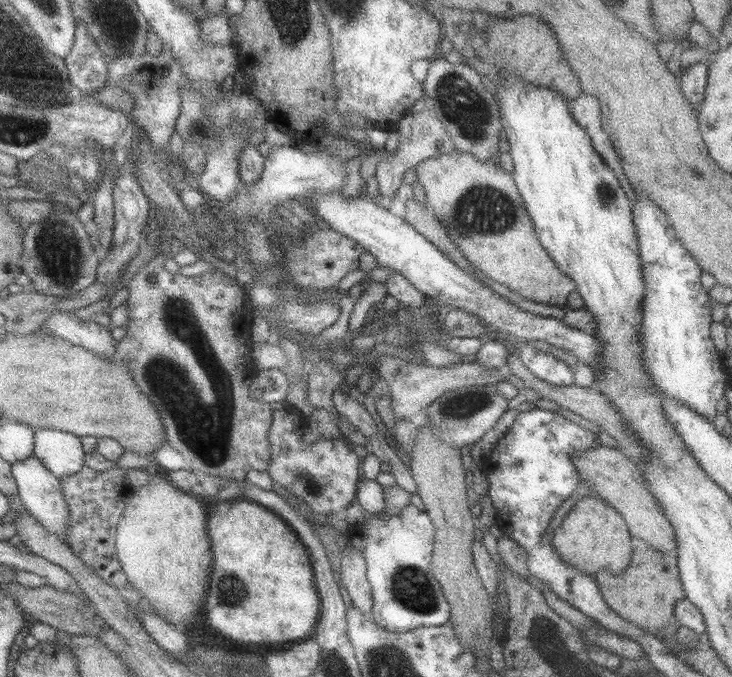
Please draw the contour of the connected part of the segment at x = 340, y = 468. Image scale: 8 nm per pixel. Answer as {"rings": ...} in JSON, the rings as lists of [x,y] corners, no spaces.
{"rings":[[[285,407],[275,411],[274,426],[271,430],[272,462],[268,470],[274,484],[285,486],[296,496],[309,502],[320,516],[350,508],[358,502],[360,483],[363,481],[363,460],[354,452],[350,441],[338,438],[323,438],[311,444],[306,442],[304,431],[309,427],[308,418]]]}

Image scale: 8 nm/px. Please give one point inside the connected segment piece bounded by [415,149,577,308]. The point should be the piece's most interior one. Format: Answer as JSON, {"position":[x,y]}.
{"position":[478,201]}

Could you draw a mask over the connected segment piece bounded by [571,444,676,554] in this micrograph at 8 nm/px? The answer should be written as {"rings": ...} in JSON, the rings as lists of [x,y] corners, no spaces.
{"rings":[[[596,445],[595,447],[574,451],[572,464],[580,475],[580,483],[587,484],[592,490],[589,496],[597,496],[606,504],[613,506],[628,524],[631,536],[644,539],[648,545],[658,551],[673,554],[676,548],[675,532],[663,510],[651,496],[643,472],[638,464],[629,459],[619,448]]]}

